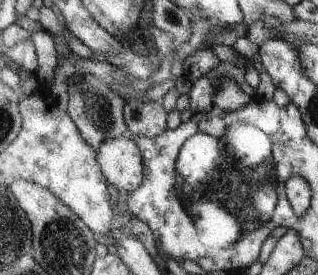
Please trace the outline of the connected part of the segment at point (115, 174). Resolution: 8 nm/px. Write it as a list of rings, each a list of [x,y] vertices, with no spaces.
[[[131,135],[105,140],[97,152],[97,161],[108,184],[115,186],[118,191],[126,190],[129,194],[143,185],[144,158]]]

